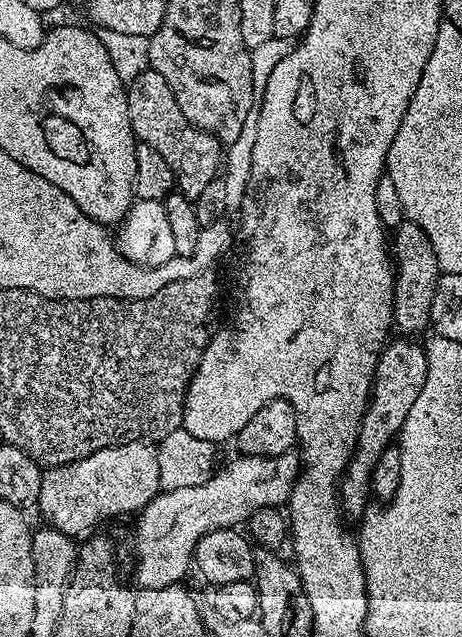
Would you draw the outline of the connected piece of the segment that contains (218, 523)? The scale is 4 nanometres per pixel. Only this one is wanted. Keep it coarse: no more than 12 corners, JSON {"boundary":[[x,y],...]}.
{"boundary":[[296,450],[241,455],[136,516],[138,588],[181,583],[197,542],[288,504]]}

